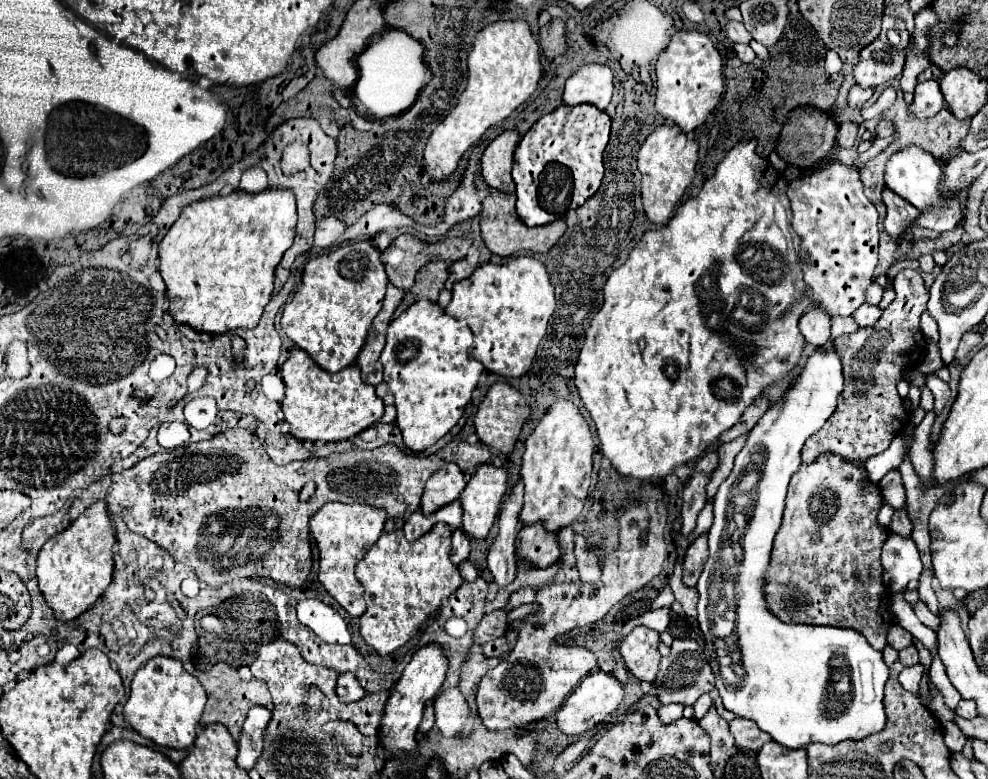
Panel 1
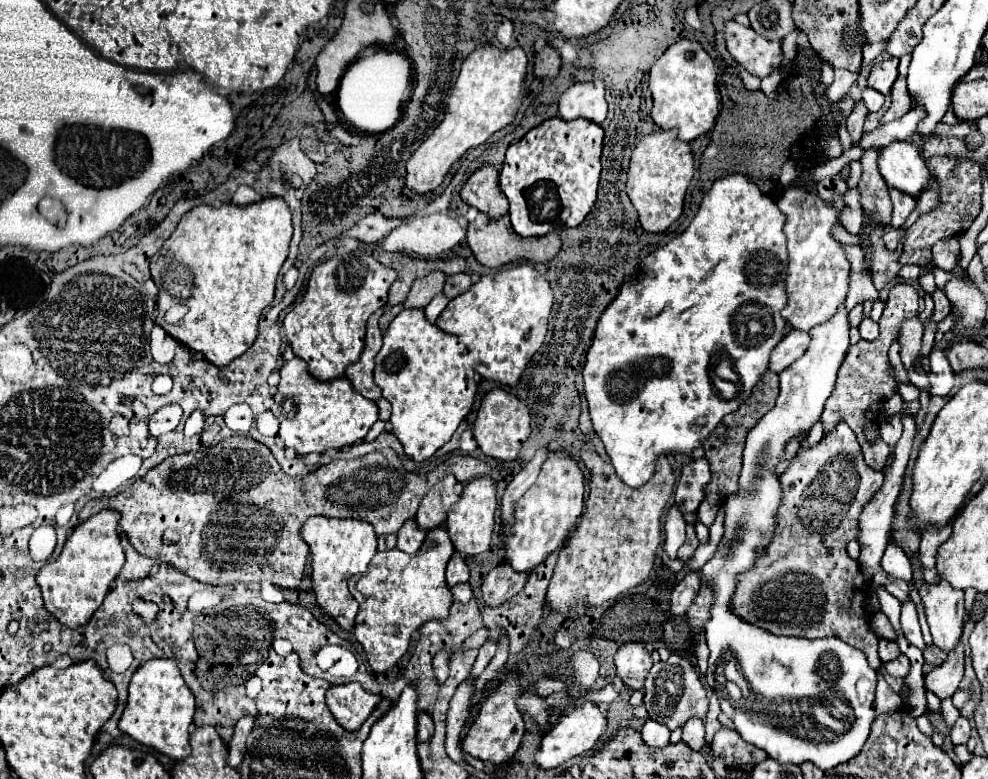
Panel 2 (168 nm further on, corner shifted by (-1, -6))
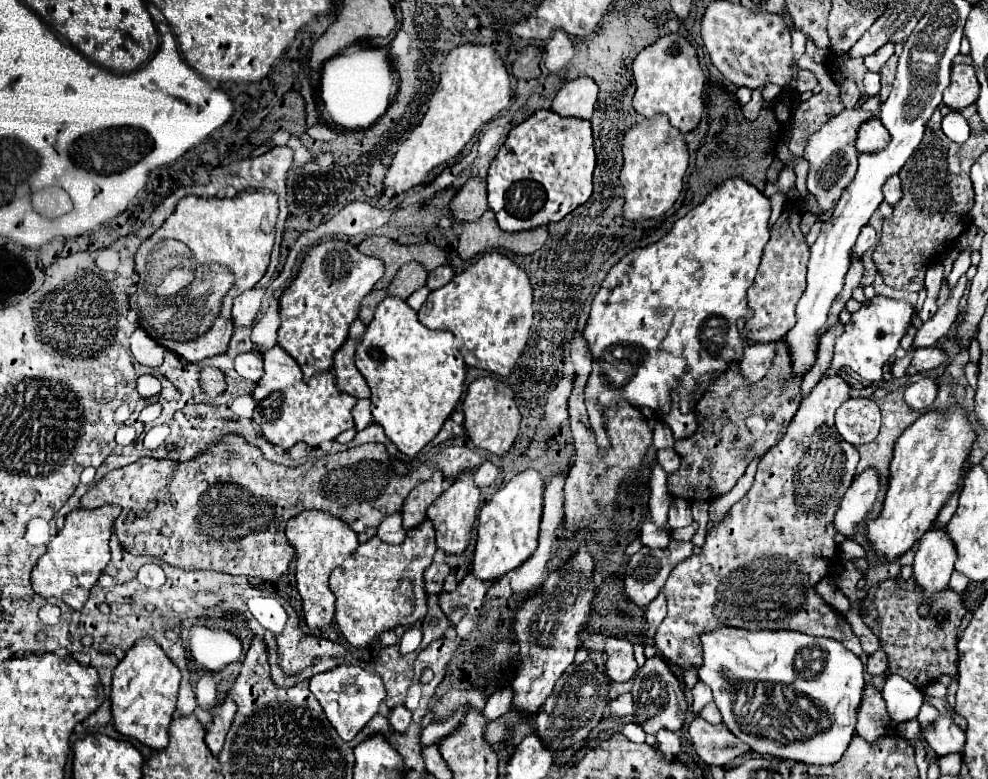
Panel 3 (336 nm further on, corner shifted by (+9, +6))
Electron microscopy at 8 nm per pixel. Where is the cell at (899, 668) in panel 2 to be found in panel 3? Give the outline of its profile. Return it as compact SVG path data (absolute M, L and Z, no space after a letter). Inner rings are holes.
M878 650L878 652L874 652L874 654L868 658L866 672L872 674L872 676L878 676L878 674L884 674L884 672L886 672L886 666L888 666L886 654L884 654L882 650Z

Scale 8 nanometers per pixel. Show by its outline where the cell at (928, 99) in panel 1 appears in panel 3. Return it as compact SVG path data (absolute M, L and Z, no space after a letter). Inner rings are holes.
M862 108L842 110L838 116L828 120L818 132L814 132L808 138L808 144L806 144L806 150L802 156L810 164L806 188L816 198L818 208L822 212L828 212L838 202L842 190L852 182L852 178L856 174L858 150L854 148L854 142L856 142L856 134L858 134L858 124L866 122L866 118L872 118L872 112L866 112Z

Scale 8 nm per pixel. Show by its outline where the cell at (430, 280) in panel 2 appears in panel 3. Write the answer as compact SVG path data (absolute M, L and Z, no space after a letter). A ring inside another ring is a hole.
M418 262L412 264L404 264L398 274L394 276L394 280L388 284L386 292L388 294L396 294L402 300L406 300L412 292L416 292L418 288L422 288L426 284L428 272L422 270L422 266L418 266Z

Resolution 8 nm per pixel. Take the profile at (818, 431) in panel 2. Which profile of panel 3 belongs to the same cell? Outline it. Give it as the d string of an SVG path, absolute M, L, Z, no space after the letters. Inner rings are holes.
M875 295L870 299L870 306L862 306L852 314L842 336L836 340L834 360L826 374L836 374L838 368L852 368L856 374L870 382L882 382L882 366L894 358L894 352L908 330L912 314L914 308L908 300Z

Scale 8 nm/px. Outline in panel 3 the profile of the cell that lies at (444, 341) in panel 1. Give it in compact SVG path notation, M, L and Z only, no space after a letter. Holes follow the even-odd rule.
M386 296L368 324L362 342L356 350L356 368L364 376L366 384L372 390L372 416L374 422L384 428L388 440L406 456L416 456L442 428L442 424L456 410L462 388L466 366L460 354L460 343L448 330L426 328L418 322L418 312L414 312L402 298Z

